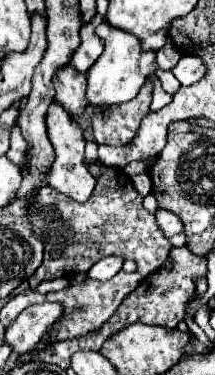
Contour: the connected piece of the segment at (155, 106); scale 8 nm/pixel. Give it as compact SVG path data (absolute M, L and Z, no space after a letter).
M150 75L147 78L147 82L153 85L153 95L150 105L151 111L156 112L168 105L172 101L173 95L168 94L162 89L160 81L156 75Z

